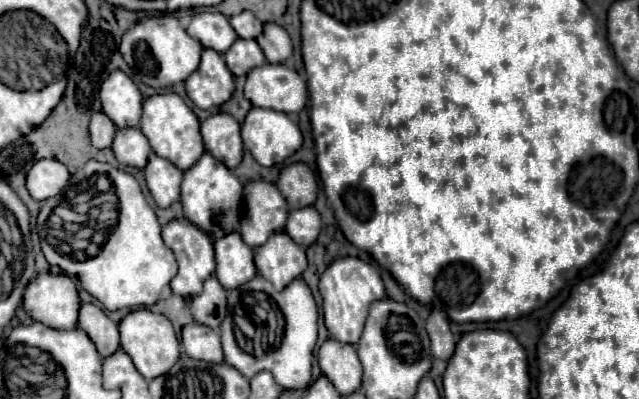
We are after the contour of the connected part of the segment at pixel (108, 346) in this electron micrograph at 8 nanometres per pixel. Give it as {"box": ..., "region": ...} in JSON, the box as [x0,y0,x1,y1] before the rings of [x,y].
{"box":[79,304,119,356],"region":[[[81,304],[79,328],[87,332],[101,356],[111,356],[119,350],[119,330],[113,320],[95,304]]]}

